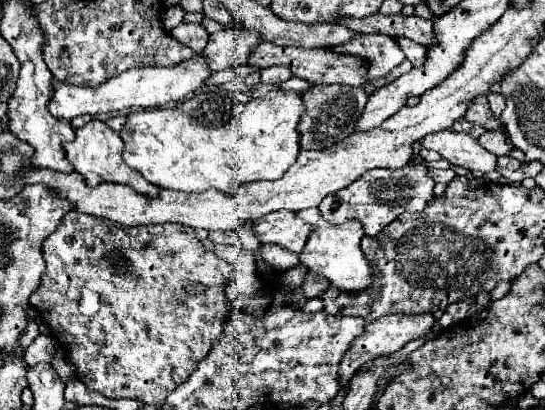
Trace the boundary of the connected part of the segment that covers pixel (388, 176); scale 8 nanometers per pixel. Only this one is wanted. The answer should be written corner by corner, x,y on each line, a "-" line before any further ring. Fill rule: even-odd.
410,162
408,166
400,170
368,170
368,174
362,174
356,178
350,186
344,190
338,190
336,194
330,194
324,198
318,206
322,218
330,224
342,224
346,220
360,220
364,226
366,236
374,238
382,228
386,228
390,222
394,222
404,212
420,212
424,206
434,198
434,180
430,178
430,168
422,162

